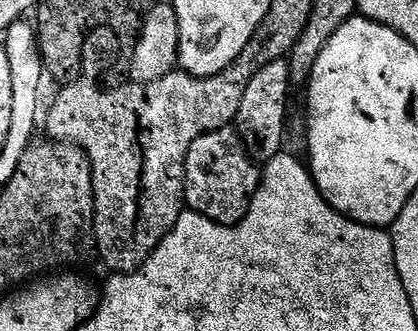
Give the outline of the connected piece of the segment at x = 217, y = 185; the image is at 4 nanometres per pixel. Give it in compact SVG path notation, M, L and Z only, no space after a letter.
M231 128L214 130L194 139L185 161L185 193L187 208L201 213L206 219L217 221L219 225L238 225L248 214L252 196L259 189L262 169L247 152L235 153L228 145L241 144L239 132Z

